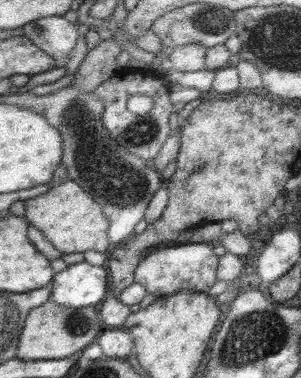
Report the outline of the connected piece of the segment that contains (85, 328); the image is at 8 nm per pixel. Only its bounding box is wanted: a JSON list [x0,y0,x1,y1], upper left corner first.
[16,300,104,360]

